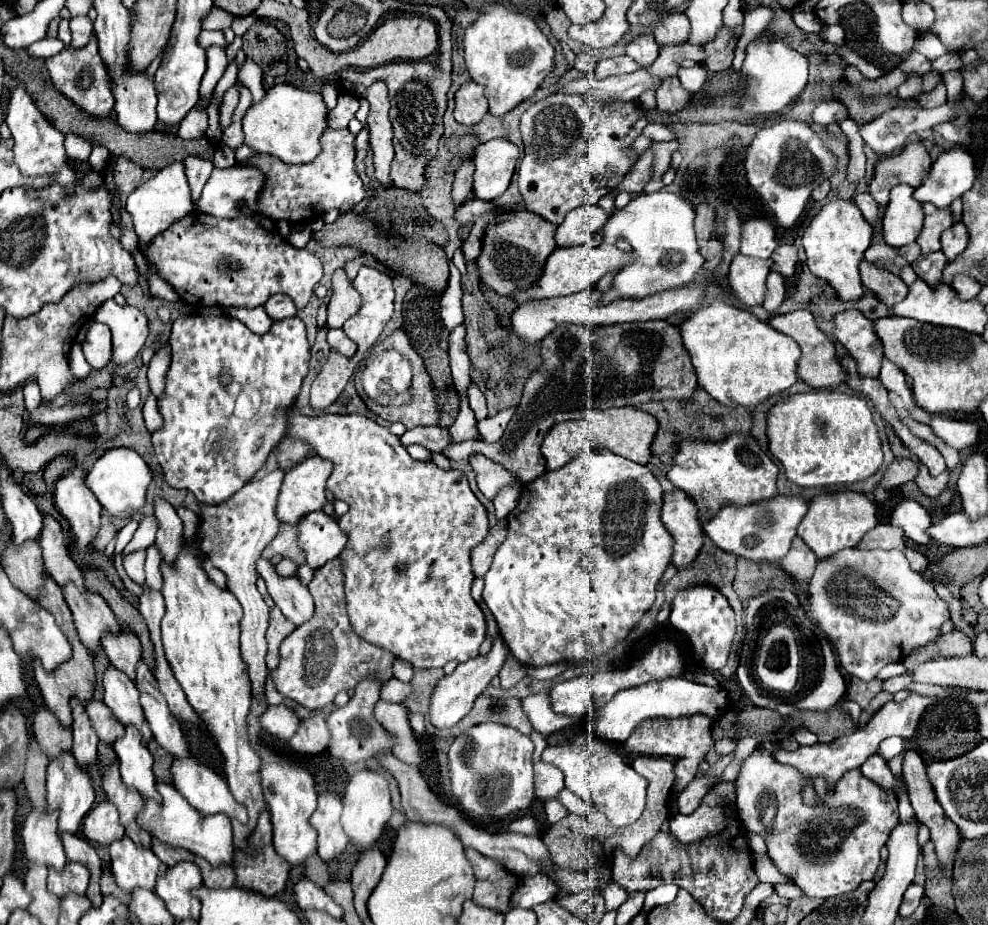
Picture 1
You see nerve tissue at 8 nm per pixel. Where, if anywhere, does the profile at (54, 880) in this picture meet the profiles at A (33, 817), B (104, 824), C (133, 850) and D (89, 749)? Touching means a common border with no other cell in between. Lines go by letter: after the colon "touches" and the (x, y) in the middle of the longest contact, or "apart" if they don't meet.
A: touches (61, 869)
B: apart
C: apart
D: apart

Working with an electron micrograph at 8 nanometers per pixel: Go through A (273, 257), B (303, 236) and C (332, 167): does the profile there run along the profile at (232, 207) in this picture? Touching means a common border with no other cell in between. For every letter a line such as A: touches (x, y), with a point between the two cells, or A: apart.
A: touches (225, 217)
B: apart
C: touches (264, 180)

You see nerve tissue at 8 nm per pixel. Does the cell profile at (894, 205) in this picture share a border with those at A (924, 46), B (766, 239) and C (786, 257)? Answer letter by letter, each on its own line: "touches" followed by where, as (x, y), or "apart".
A: apart
B: apart
C: apart

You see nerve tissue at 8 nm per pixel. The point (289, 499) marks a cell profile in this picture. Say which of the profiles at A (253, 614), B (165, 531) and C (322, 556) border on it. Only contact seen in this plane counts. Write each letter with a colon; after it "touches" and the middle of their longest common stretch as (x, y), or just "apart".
A: touches (277, 499)
B: apart
C: touches (308, 513)

